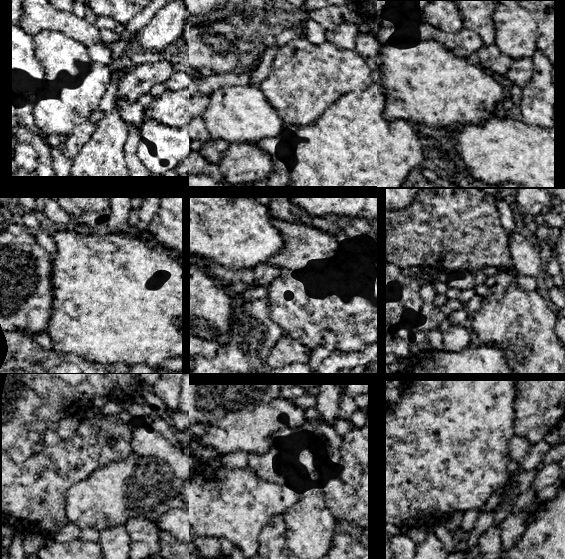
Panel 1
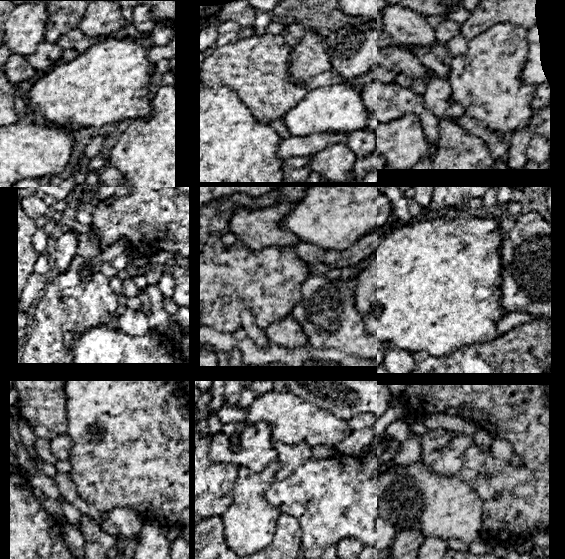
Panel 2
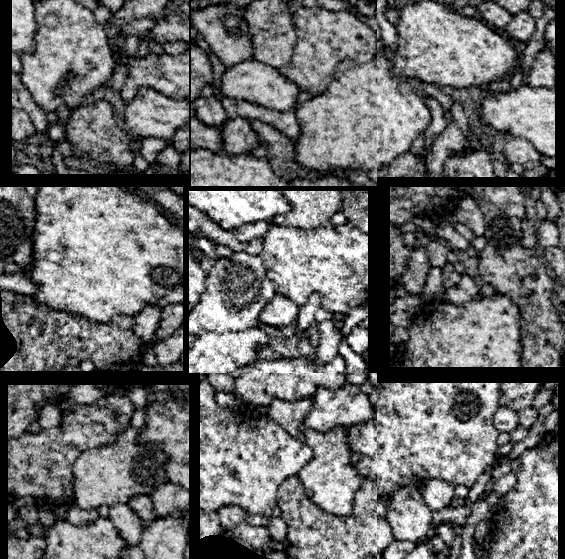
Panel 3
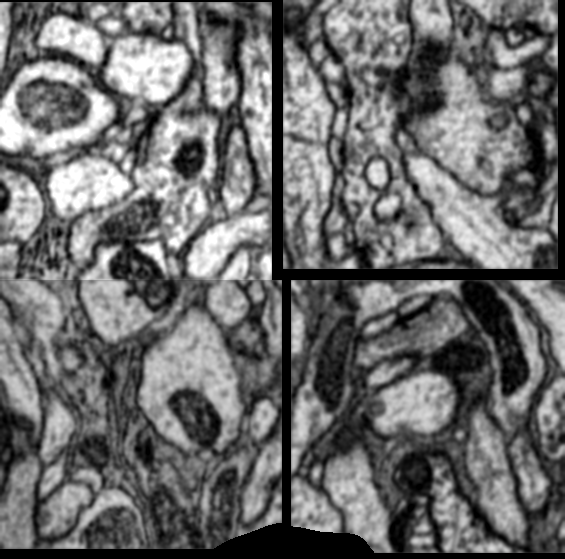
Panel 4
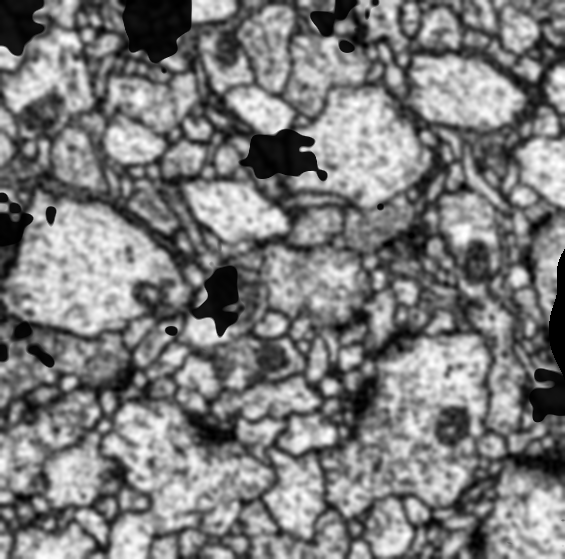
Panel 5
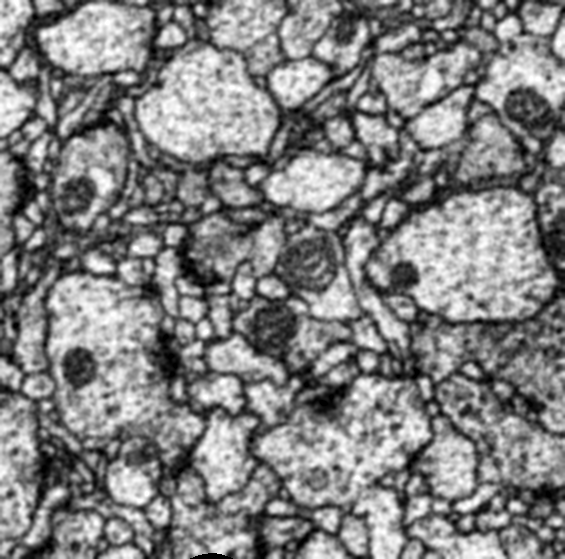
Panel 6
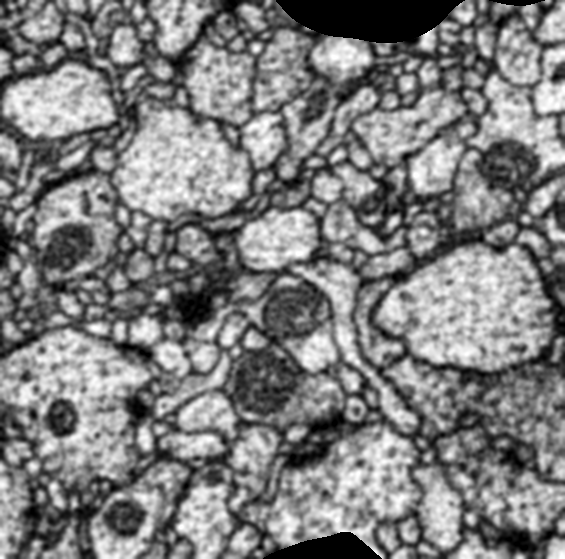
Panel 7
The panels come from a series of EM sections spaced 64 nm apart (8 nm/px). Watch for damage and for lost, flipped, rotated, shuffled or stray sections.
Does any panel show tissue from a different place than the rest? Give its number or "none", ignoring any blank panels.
4

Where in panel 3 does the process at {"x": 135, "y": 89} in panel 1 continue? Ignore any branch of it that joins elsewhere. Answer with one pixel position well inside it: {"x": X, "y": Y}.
{"x": 172, "y": 28}

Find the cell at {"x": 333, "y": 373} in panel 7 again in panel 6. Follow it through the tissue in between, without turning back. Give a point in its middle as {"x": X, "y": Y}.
{"x": 365, "y": 337}

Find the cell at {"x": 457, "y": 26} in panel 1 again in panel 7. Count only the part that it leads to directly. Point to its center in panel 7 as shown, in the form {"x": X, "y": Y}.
{"x": 124, "y": 50}

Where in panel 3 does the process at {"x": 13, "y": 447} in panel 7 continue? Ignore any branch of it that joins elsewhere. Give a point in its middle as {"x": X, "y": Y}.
{"x": 506, "y": 421}

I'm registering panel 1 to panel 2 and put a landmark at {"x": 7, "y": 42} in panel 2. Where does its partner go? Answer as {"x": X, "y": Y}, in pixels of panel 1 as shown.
{"x": 531, "y": 43}

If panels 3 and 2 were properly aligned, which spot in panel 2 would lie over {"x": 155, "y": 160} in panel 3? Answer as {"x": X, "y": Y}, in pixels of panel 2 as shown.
{"x": 404, "y": 205}

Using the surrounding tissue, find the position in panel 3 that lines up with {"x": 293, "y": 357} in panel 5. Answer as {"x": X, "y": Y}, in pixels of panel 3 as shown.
{"x": 304, "y": 338}

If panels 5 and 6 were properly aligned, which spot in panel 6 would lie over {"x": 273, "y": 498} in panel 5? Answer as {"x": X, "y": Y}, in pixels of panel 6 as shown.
{"x": 251, "y": 462}

